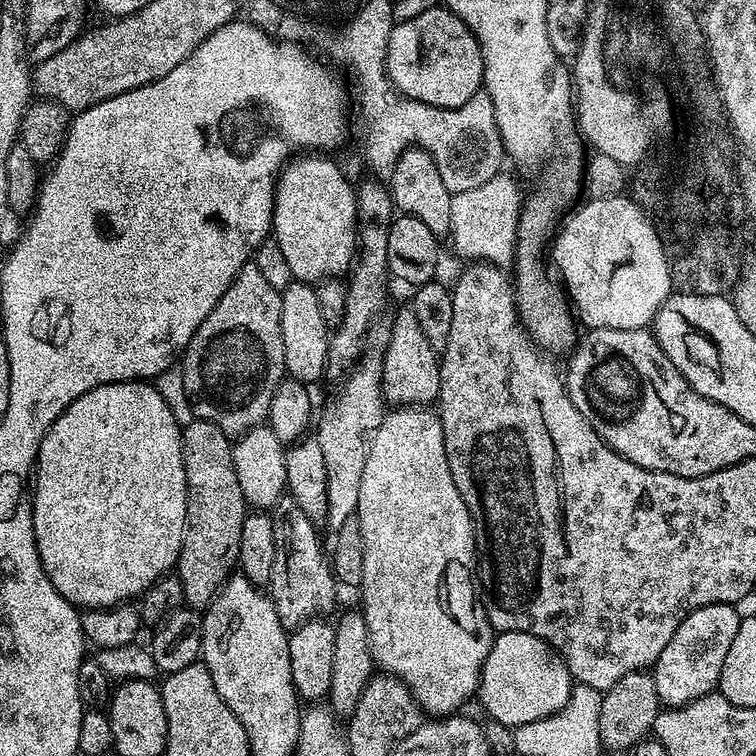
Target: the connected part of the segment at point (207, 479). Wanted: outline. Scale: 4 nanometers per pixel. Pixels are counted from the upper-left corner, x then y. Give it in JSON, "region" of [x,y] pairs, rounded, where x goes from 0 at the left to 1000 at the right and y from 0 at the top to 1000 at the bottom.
{"region":[[[255,554],[238,573],[241,611],[246,622],[249,668],[241,728],[233,741],[231,761],[241,770],[243,798],[255,807],[275,803],[313,750],[315,717],[320,717],[320,690],[325,668],[315,627],[310,627],[308,583],[283,558]]]}

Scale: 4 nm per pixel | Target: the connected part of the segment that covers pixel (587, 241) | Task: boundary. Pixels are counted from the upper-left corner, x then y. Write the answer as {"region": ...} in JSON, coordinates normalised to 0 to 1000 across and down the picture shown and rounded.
{"region":[[[819,257],[816,259],[804,259],[799,262],[784,262],[775,265],[775,270],[770,271],[757,286],[747,287],[747,291],[742,295],[739,304],[734,308],[731,317],[728,323],[728,344],[733,347],[734,354],[741,360],[743,370],[749,378],[746,380],[750,393],[755,394],[759,407],[758,411],[766,423],[769,430],[772,430],[776,435],[799,434],[799,435],[815,435],[815,437],[833,437],[833,435],[849,435],[857,434],[864,421],[868,418],[870,409],[876,399],[884,397],[884,393],[890,388],[890,378],[888,373],[888,360],[885,347],[880,337],[877,323],[869,310],[869,304],[864,292],[854,284],[852,276],[844,270],[844,267],[835,265],[832,258]]]}

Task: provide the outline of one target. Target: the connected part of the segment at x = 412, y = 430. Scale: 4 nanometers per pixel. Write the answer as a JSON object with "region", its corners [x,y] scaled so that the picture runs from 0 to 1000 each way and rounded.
{"region":[[[529,537],[515,544],[500,569],[492,575],[484,601],[484,622],[479,622],[479,643],[474,643],[474,669],[471,684],[479,701],[479,770],[474,787],[481,800],[479,808],[484,817],[484,839],[489,841],[489,860],[493,880],[504,890],[525,894],[540,909],[542,918],[556,930],[557,938],[567,948],[586,950],[610,940],[608,937],[619,925],[626,925],[630,909],[634,906],[635,884],[651,858],[653,833],[640,816],[639,803],[632,798],[632,772],[627,766],[631,755],[630,708],[624,700],[624,687],[616,669],[611,664],[611,653],[606,653],[606,643],[601,643],[601,632],[595,627],[595,616],[590,611],[590,590],[585,574],[585,558],[575,544],[561,537]]]}

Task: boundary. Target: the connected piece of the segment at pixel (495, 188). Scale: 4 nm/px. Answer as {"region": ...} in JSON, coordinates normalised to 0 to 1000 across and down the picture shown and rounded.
{"region":[[[663,225],[646,241],[631,246],[627,251],[615,251],[610,255],[598,257],[598,304],[597,317],[603,320],[603,328],[624,347],[651,349],[655,354],[676,356],[683,336],[683,306],[688,292],[688,276],[690,274],[690,254],[683,245],[677,233],[671,233],[671,226]]]}

